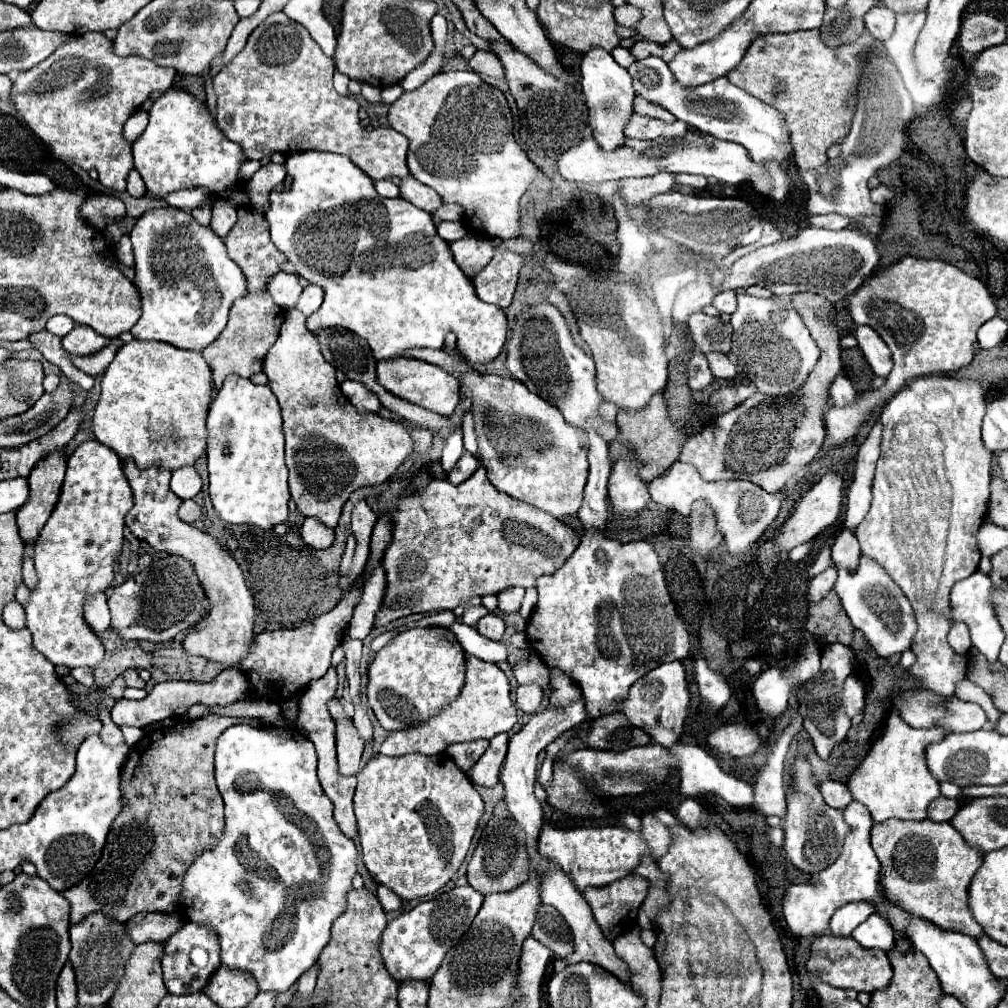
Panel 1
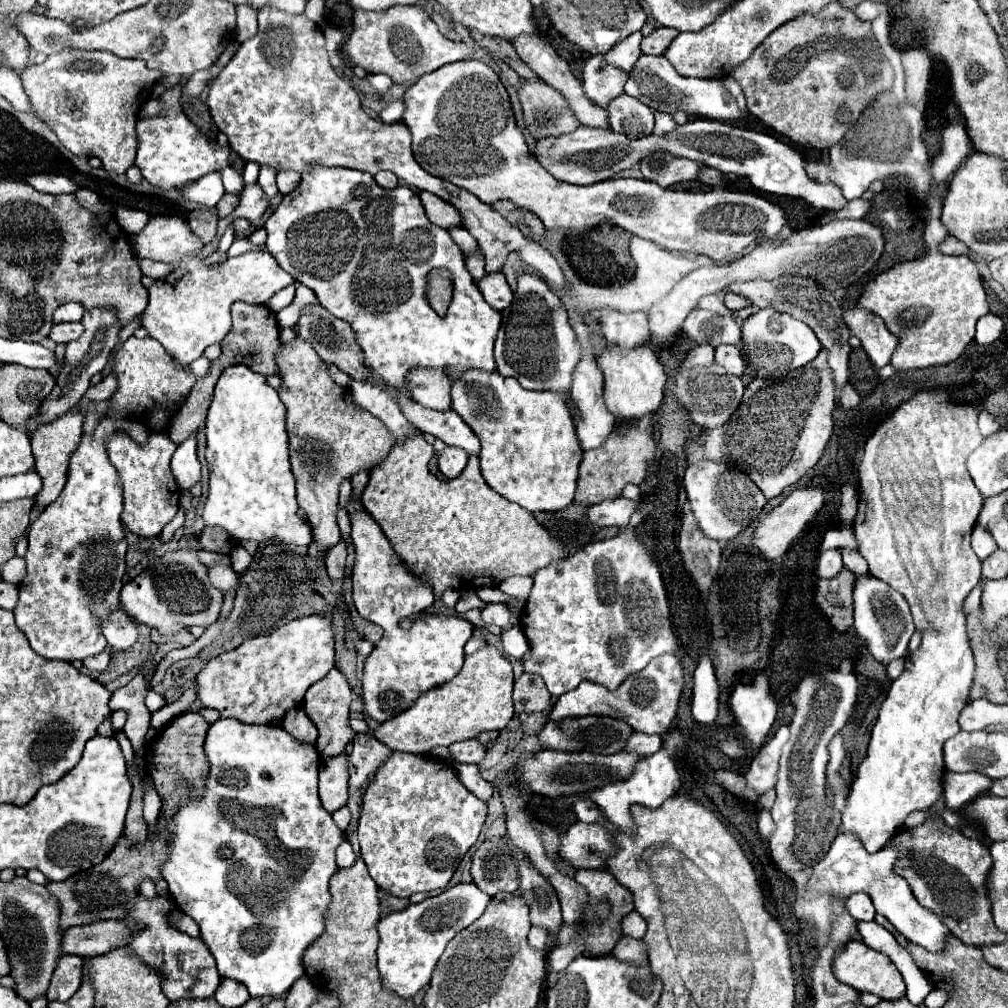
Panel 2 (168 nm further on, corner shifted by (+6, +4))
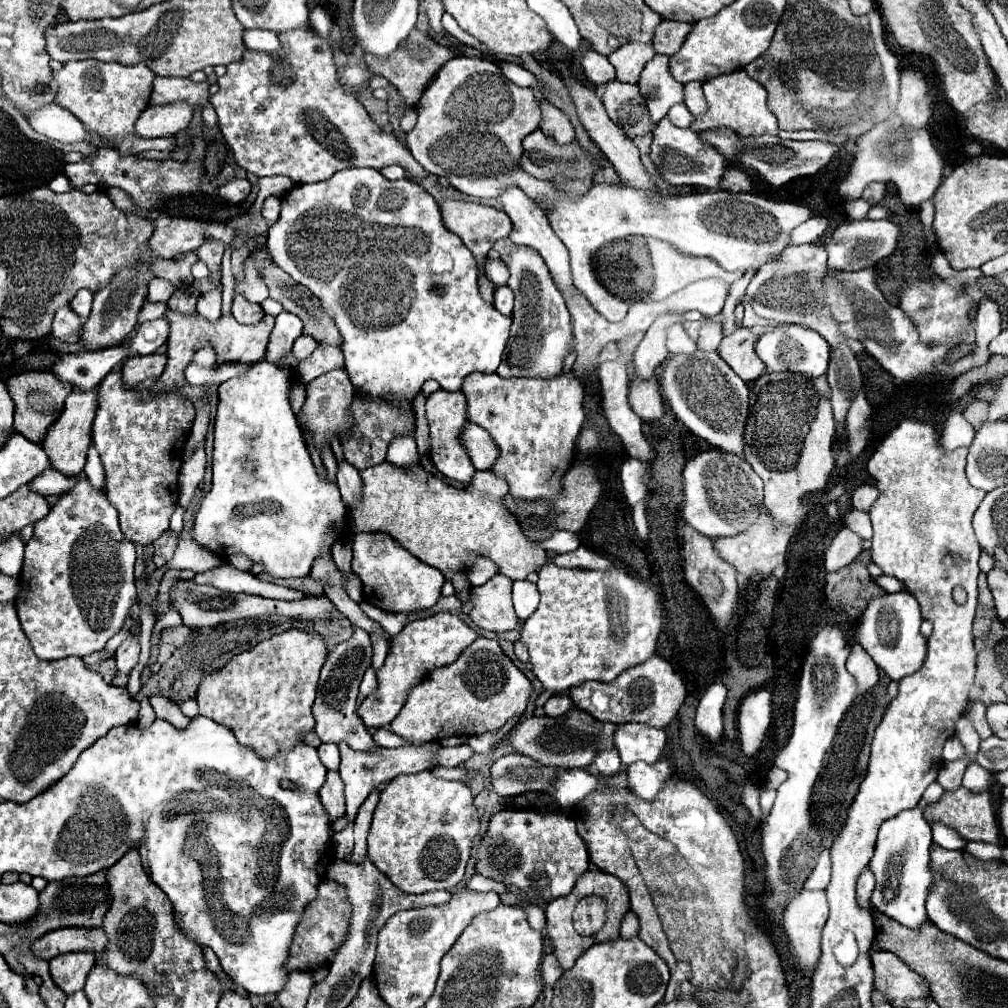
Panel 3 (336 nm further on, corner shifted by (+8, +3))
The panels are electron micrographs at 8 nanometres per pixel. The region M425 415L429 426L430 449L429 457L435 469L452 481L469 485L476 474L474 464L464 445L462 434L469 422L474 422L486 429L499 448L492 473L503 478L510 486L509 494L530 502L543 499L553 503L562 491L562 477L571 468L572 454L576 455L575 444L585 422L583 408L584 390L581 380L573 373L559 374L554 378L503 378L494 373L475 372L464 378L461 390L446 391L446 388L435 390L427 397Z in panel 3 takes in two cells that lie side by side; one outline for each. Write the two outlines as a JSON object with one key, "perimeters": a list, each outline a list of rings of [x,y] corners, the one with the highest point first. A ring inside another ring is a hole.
{"perimeters":[[[[475,372],[464,378],[462,392],[466,396],[469,422],[486,429],[499,448],[492,473],[503,478],[510,486],[509,494],[530,502],[543,499],[553,503],[562,491],[562,477],[571,468],[575,444],[585,422],[584,390],[581,380],[573,373],[559,374],[554,378],[503,378],[494,373]]],[[[440,388],[427,398],[425,415],[430,436],[428,455],[432,459],[435,469],[442,473],[444,477],[469,485],[476,474],[476,469],[461,442],[465,426],[469,424],[466,396],[462,390],[446,391],[446,388]]]]}

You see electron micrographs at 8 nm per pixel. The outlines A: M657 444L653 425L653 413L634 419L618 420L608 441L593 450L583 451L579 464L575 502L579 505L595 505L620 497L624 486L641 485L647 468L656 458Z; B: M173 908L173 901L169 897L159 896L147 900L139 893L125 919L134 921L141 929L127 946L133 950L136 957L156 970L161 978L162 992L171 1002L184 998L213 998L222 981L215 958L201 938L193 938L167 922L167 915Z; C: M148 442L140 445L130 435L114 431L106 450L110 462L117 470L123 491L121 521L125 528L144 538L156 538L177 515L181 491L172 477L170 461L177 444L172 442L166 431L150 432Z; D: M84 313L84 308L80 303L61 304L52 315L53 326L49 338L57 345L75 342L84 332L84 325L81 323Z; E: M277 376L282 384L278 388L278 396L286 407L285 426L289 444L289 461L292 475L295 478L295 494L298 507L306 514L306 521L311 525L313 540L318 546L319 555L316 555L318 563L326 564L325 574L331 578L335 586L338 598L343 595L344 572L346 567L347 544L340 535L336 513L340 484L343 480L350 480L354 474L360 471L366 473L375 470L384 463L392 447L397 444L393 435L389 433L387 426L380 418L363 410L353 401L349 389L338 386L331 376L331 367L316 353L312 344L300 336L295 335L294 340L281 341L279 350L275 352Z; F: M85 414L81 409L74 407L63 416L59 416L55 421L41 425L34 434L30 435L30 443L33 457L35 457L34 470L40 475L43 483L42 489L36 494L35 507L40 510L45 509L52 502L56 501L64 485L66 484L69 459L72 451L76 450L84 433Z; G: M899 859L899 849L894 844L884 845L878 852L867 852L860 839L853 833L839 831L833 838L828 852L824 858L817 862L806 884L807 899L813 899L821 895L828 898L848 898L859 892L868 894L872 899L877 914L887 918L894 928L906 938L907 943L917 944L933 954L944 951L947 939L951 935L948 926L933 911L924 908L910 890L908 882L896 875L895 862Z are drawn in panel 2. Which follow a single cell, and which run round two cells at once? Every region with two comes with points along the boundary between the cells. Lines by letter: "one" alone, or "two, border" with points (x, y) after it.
A: one
B: one
C: one
D: two, border (80, 322), (66, 321), (53, 325)
E: two, border (341, 538), (337, 544), (334, 544), (323, 555), (322, 562)
F: one
G: one

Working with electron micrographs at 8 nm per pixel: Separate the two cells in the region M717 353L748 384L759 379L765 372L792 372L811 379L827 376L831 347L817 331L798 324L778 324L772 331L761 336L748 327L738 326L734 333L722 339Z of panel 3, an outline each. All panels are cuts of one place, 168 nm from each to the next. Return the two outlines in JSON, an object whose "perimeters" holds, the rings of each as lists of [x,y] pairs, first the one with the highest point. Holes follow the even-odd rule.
{"perimeters":[[[[778,324],[772,331],[759,336],[756,348],[758,358],[766,364],[767,372],[792,372],[806,378],[827,376],[831,347],[817,331],[798,324]]],[[[738,326],[734,333],[722,339],[717,353],[746,384],[767,372],[755,350],[759,336],[748,327]]]]}

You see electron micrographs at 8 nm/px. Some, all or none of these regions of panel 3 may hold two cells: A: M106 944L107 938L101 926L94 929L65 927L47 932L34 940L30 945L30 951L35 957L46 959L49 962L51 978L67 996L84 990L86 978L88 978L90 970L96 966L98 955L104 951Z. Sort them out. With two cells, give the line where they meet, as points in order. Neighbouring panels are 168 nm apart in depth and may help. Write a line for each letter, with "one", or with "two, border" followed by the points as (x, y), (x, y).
A: two, border (98, 954), (95, 951), (84, 949), (69, 950), (57, 954), (49, 962)

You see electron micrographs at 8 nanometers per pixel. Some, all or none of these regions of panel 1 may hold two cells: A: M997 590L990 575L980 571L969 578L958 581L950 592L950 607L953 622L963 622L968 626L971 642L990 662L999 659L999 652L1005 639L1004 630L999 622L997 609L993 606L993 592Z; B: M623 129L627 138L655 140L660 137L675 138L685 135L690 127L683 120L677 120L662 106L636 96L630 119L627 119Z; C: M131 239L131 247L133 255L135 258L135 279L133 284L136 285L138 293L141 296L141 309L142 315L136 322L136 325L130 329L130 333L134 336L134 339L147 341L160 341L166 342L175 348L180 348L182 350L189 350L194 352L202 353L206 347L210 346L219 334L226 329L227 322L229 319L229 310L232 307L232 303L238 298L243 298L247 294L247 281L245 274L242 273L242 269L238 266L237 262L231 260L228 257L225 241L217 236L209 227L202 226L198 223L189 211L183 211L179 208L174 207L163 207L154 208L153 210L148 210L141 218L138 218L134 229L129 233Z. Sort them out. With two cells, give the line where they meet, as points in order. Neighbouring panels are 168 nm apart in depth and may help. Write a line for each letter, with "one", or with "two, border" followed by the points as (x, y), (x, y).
A: one
B: two, border (633, 111), (636, 110), (639, 113), (660, 118), (667, 122), (672, 122), (676, 119)
C: one

